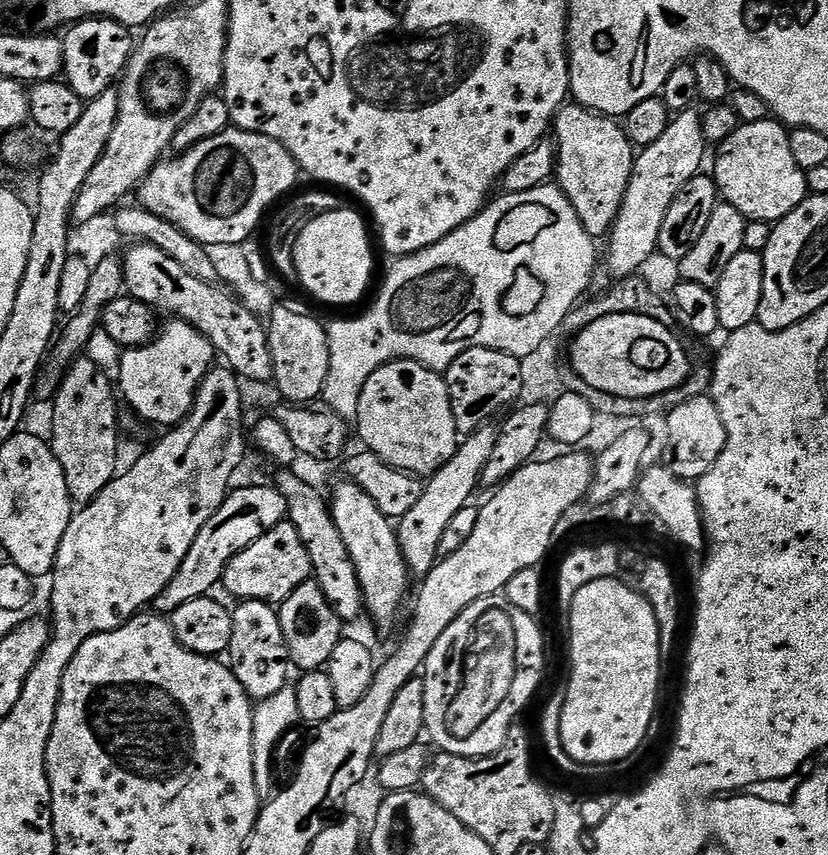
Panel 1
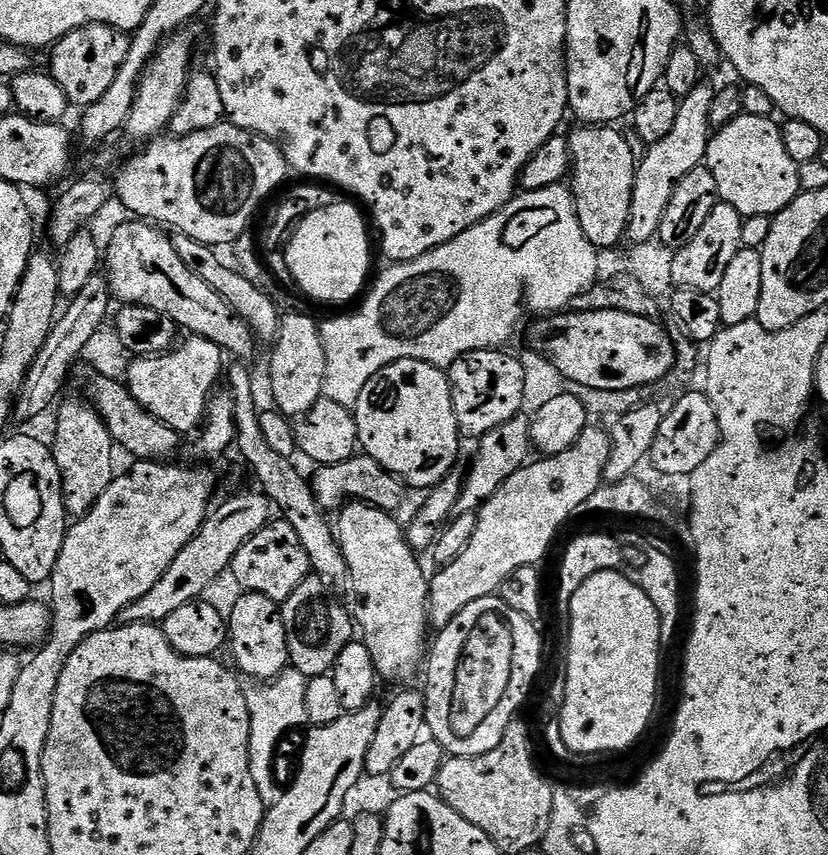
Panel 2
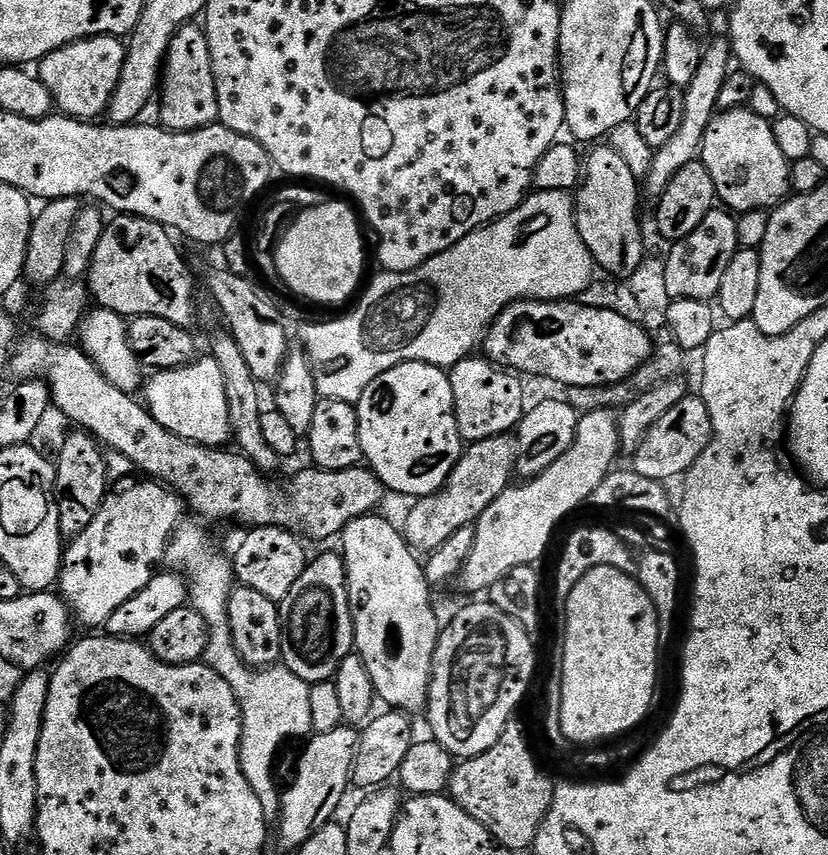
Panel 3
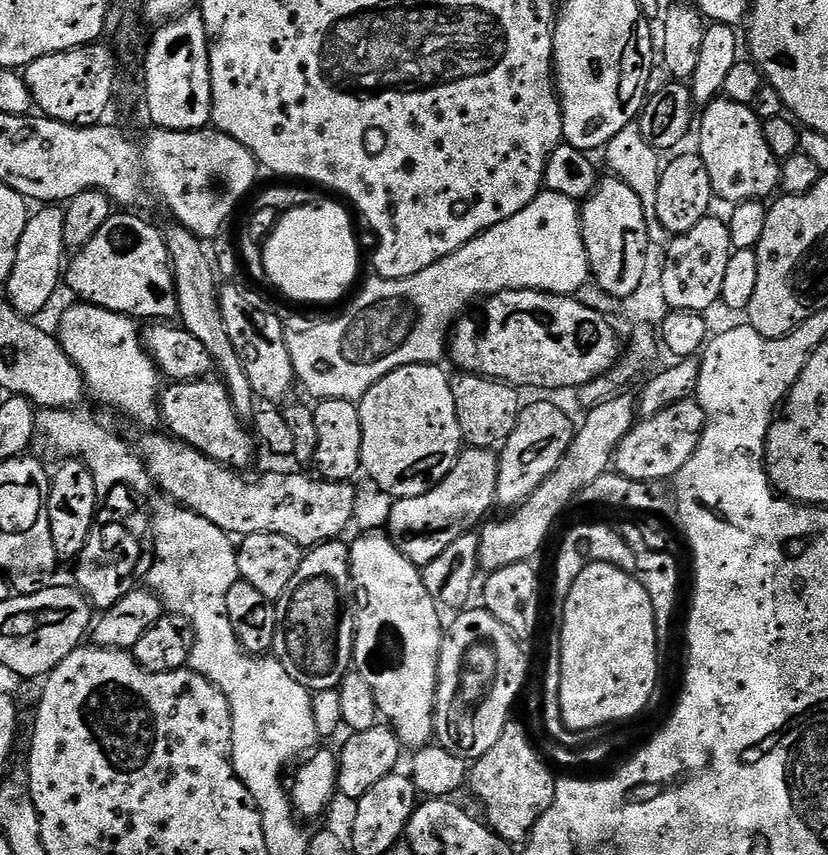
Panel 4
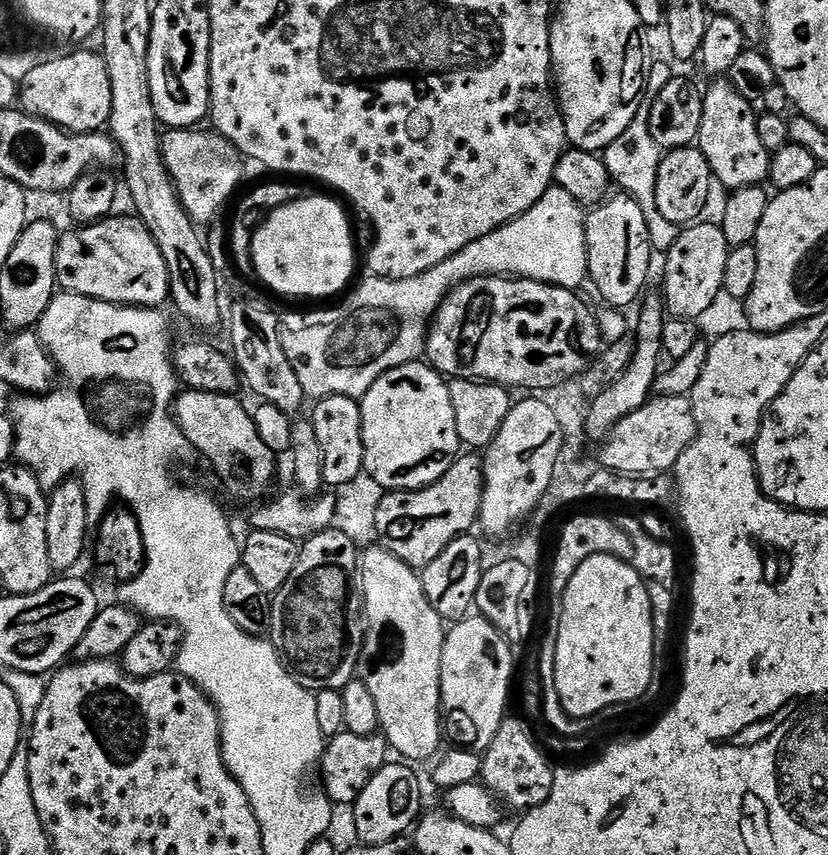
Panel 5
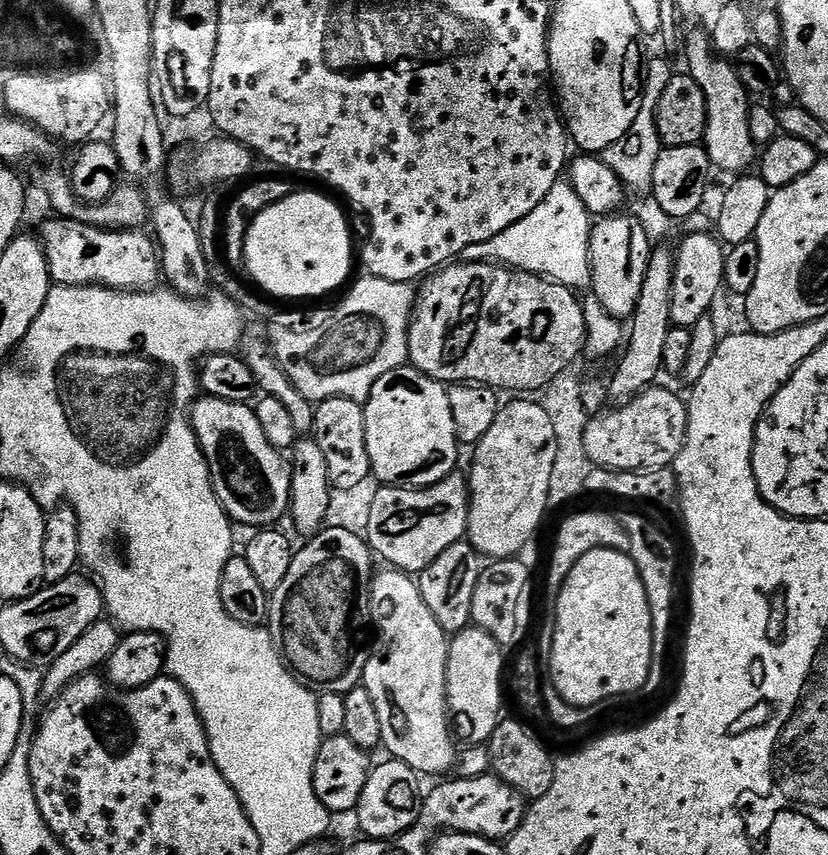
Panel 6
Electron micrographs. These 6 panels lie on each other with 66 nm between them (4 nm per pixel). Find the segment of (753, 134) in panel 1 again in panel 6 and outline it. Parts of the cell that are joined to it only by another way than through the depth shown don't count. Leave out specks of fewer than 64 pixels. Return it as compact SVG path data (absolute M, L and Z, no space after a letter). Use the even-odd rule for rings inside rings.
M696 28L684 40L684 60L688 63L687 75L702 86L702 94L706 94L706 134L702 146L708 152L708 160L713 169L732 174L744 174L748 168L757 163L758 148L750 138L750 122L748 110L750 94L742 86L735 67L712 47L712 37L707 31Z

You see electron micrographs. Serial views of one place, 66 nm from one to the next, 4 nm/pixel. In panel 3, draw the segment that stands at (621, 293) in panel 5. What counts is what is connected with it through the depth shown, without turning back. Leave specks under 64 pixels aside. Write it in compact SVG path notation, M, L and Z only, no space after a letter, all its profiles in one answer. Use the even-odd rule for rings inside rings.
M596 146L589 156L586 156L586 163L584 165L584 178L574 196L574 211L576 214L576 225L578 226L578 234L582 238L582 242L588 247L588 253L592 255L595 267L597 269L605 268L607 275L612 278L630 278L640 268L640 263L644 260L644 236L640 233L640 192L642 196L641 181L634 174L634 170L630 170L630 166L626 162L623 151L612 148L600 148L604 146Z

